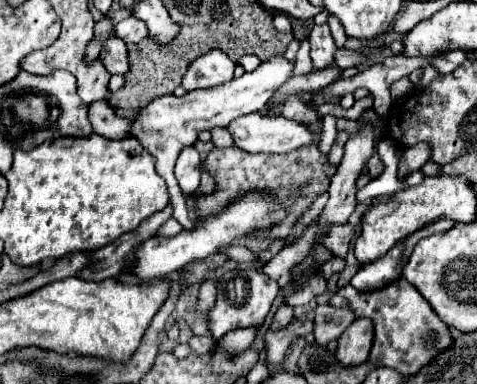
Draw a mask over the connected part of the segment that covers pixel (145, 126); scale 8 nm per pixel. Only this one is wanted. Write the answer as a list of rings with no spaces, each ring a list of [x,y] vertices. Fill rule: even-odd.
[[[285,56],[271,58],[269,62],[263,62],[257,70],[245,72],[241,78],[233,78],[221,86],[215,86],[211,90],[195,90],[187,92],[185,96],[159,96],[149,106],[141,110],[141,114],[133,122],[133,134],[135,138],[145,146],[147,152],[151,152],[157,158],[157,172],[167,182],[171,206],[173,206],[173,218],[179,220],[179,224],[189,230],[193,222],[187,216],[185,208],[185,196],[181,194],[181,188],[177,186],[173,166],[181,152],[181,148],[191,146],[197,140],[199,130],[211,130],[215,126],[229,126],[235,118],[251,112],[259,112],[265,108],[265,104],[275,96],[275,92],[293,76],[295,64],[287,60]]]

